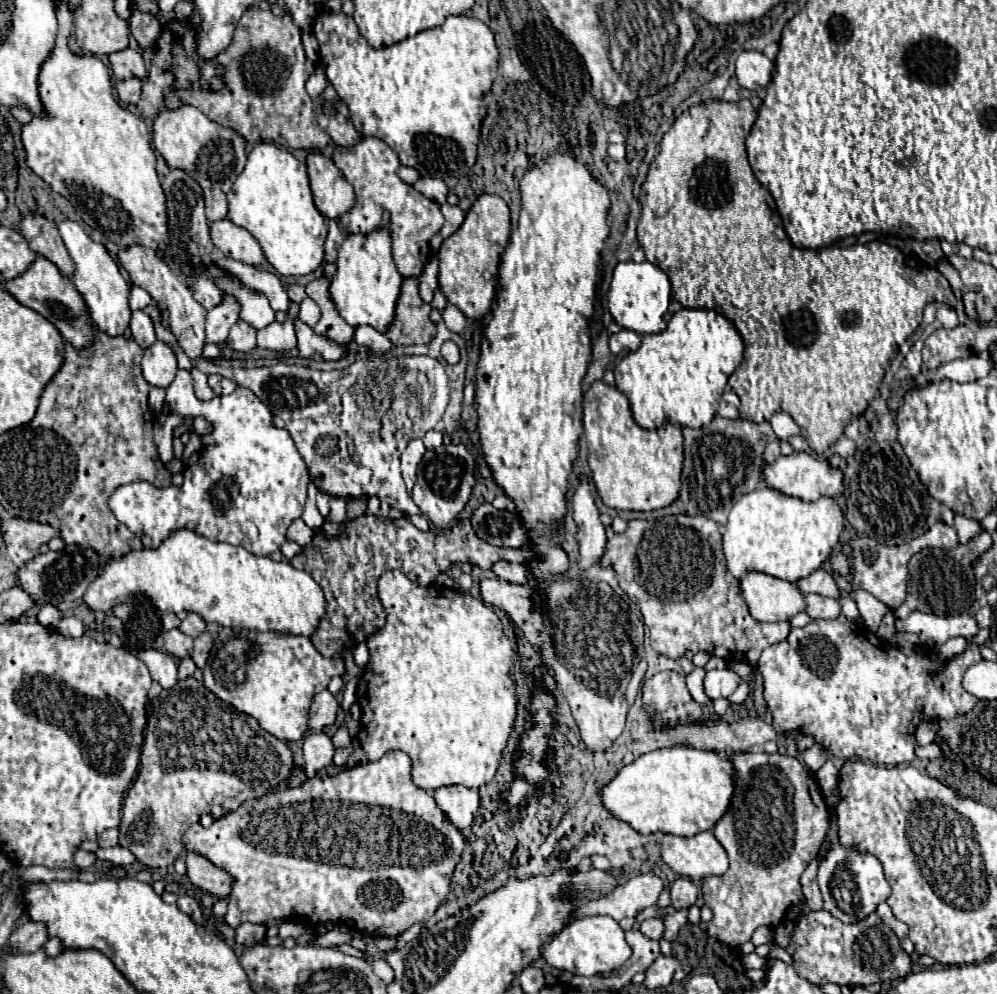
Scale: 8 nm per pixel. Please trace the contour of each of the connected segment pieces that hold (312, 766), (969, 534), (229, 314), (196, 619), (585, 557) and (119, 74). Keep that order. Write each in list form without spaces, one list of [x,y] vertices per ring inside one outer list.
[[[311,732],[303,738],[303,754],[305,754],[305,773],[307,778],[313,778],[323,768],[333,762],[335,746],[331,736],[325,732]]]
[[[961,514],[955,516],[955,530],[957,530],[957,536],[959,536],[959,542],[965,544],[969,540],[973,540],[977,534],[981,534],[981,524],[971,520],[971,518],[965,518]]]
[[[225,296],[225,300],[209,310],[207,314],[207,344],[221,344],[227,340],[229,328],[239,320],[239,304],[233,296]]]
[[[189,614],[183,622],[181,622],[181,626],[179,626],[179,630],[183,632],[183,634],[189,634],[191,638],[197,638],[199,634],[203,634],[205,632],[205,620],[199,616],[199,614]]]
[[[579,476],[579,484],[571,498],[573,520],[579,528],[577,540],[581,550],[581,568],[587,570],[589,566],[597,564],[605,552],[605,526],[599,520],[599,510],[593,496],[593,484],[587,476]]]
[[[125,48],[121,52],[113,52],[109,56],[111,68],[113,68],[113,76],[115,80],[125,80],[125,78],[145,78],[147,76],[147,68],[143,62],[143,56],[139,50],[131,50]]]

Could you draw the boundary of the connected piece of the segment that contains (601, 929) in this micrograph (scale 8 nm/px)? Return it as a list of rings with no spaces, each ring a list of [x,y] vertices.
[[[589,916],[567,924],[553,940],[543,948],[543,958],[557,970],[567,970],[581,976],[611,974],[631,958],[631,946],[625,942],[625,932],[609,916]]]

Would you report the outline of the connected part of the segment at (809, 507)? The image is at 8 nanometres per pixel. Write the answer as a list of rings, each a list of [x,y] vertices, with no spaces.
[[[757,488],[745,494],[729,514],[729,522],[723,532],[723,554],[725,554],[727,570],[737,580],[741,580],[747,572],[763,572],[781,580],[797,582],[809,576],[811,572],[819,570],[827,562],[829,554],[839,542],[841,530],[843,530],[843,512],[833,498],[821,496],[815,502],[805,502],[801,498],[785,496],[773,488]]]

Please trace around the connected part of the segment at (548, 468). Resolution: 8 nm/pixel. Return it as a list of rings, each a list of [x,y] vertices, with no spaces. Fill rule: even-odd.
[[[553,154],[551,158],[547,158],[547,160],[541,160],[539,164],[535,164],[531,170],[527,170],[527,174],[523,176],[523,180],[521,180],[521,216],[519,216],[519,224],[517,224],[517,230],[513,230],[511,232],[511,238],[509,238],[509,244],[507,244],[507,250],[505,250],[505,254],[503,254],[503,258],[501,258],[501,266],[499,266],[499,294],[497,294],[497,308],[493,310],[493,318],[491,318],[491,322],[489,322],[489,326],[487,326],[487,330],[485,330],[485,340],[487,340],[487,346],[481,346],[481,360],[479,360],[479,366],[477,366],[477,414],[479,414],[479,434],[481,434],[481,446],[483,446],[483,454],[485,454],[485,460],[487,460],[487,464],[489,464],[489,468],[491,468],[491,472],[493,472],[493,478],[495,478],[495,482],[505,490],[505,494],[515,502],[515,506],[517,506],[517,510],[519,510],[519,514],[521,514],[521,520],[527,524],[527,528],[529,528],[529,534],[531,534],[531,548],[535,550],[535,552],[539,552],[541,554],[541,560],[533,560],[533,562],[529,562],[527,566],[529,566],[529,570],[531,570],[531,574],[533,574],[533,578],[537,580],[537,586],[539,586],[539,594],[543,596],[545,594],[545,586],[549,584],[549,574],[561,574],[561,572],[565,572],[567,568],[569,568],[569,558],[567,558],[567,554],[563,552],[563,548],[561,546],[555,546],[553,544],[553,540],[551,538],[547,538],[545,534],[549,534],[549,528],[551,526],[555,526],[555,524],[559,524],[561,522],[561,518],[565,516],[565,492],[567,492],[567,478],[569,478],[569,472],[571,472],[571,468],[573,468],[573,460],[575,460],[575,456],[577,456],[577,440],[579,440],[579,436],[581,436],[581,432],[583,432],[583,410],[581,410],[581,380],[583,380],[583,376],[585,376],[585,372],[587,372],[587,366],[589,366],[589,360],[591,360],[591,338],[589,338],[589,320],[591,320],[591,314],[593,314],[593,300],[595,300],[595,280],[597,280],[597,264],[599,264],[599,258],[601,258],[601,250],[603,250],[603,244],[605,244],[605,238],[607,238],[607,234],[609,234],[609,226],[607,226],[607,210],[609,210],[609,206],[611,206],[611,200],[609,200],[609,196],[607,196],[607,190],[591,176],[591,172],[583,166],[583,164],[579,164],[575,158],[571,158],[571,156],[567,156],[567,154]]]

